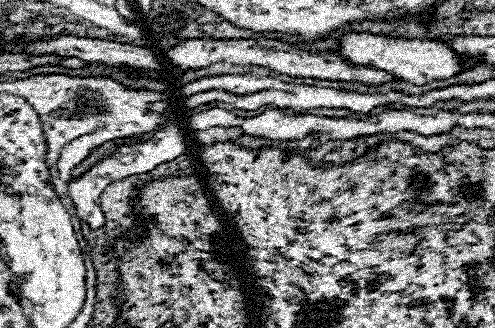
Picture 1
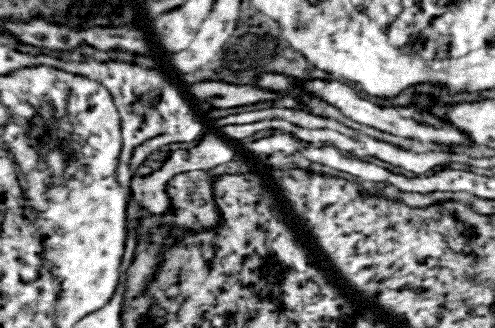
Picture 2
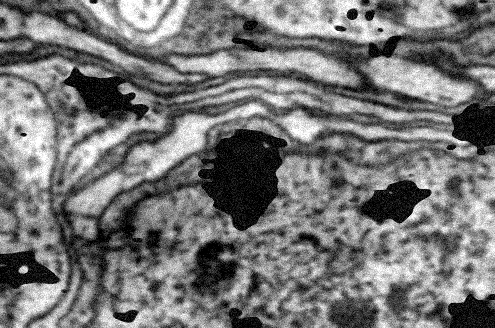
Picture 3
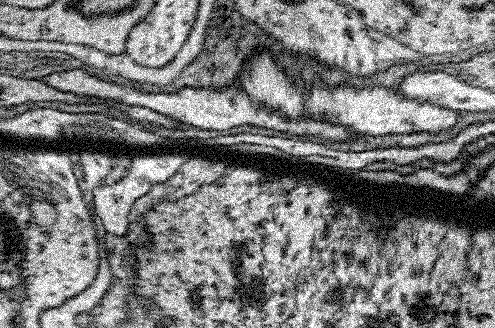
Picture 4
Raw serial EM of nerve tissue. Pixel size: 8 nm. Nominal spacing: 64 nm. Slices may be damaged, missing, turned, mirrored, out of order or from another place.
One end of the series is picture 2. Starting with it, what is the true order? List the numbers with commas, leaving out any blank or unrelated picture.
2, 1, 3, 4

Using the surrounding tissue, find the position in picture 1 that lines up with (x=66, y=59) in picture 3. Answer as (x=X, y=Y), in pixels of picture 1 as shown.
(x=59, y=70)

